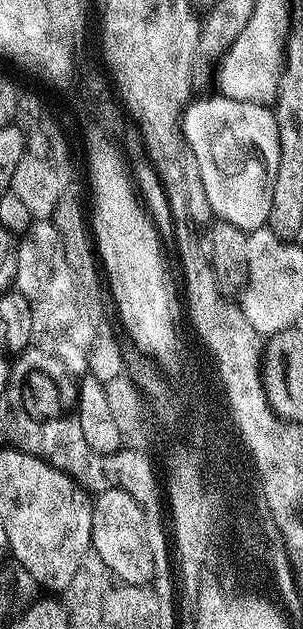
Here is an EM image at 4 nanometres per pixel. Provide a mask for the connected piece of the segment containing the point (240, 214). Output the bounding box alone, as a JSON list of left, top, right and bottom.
[181,94,278,233]

